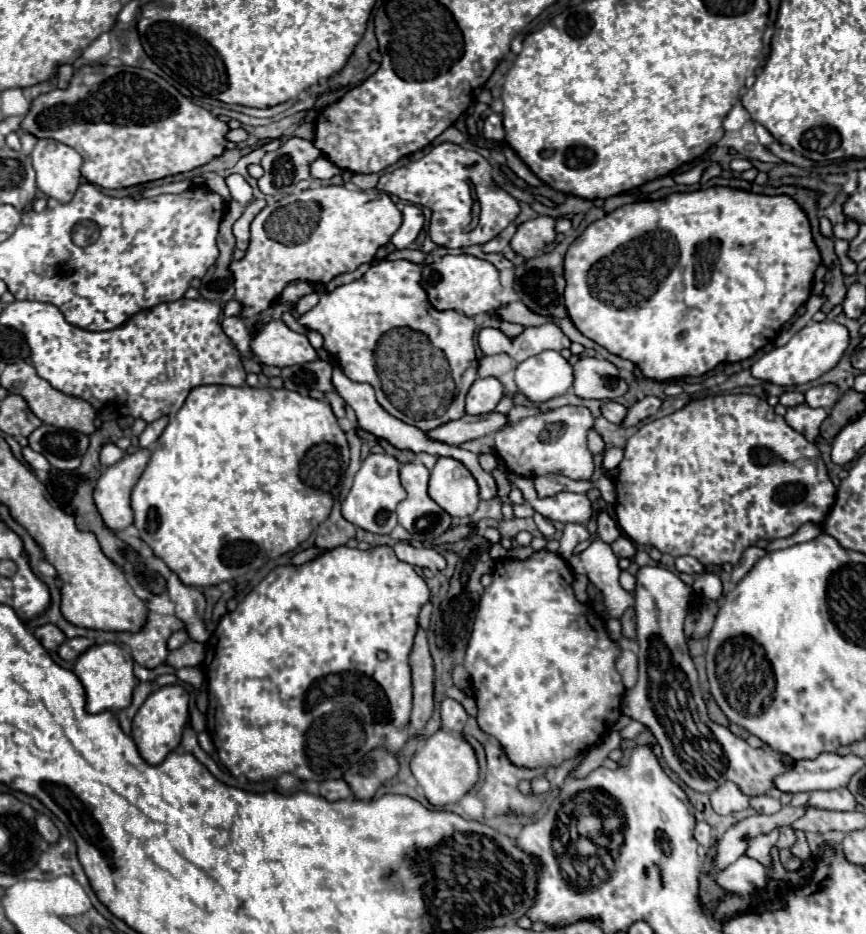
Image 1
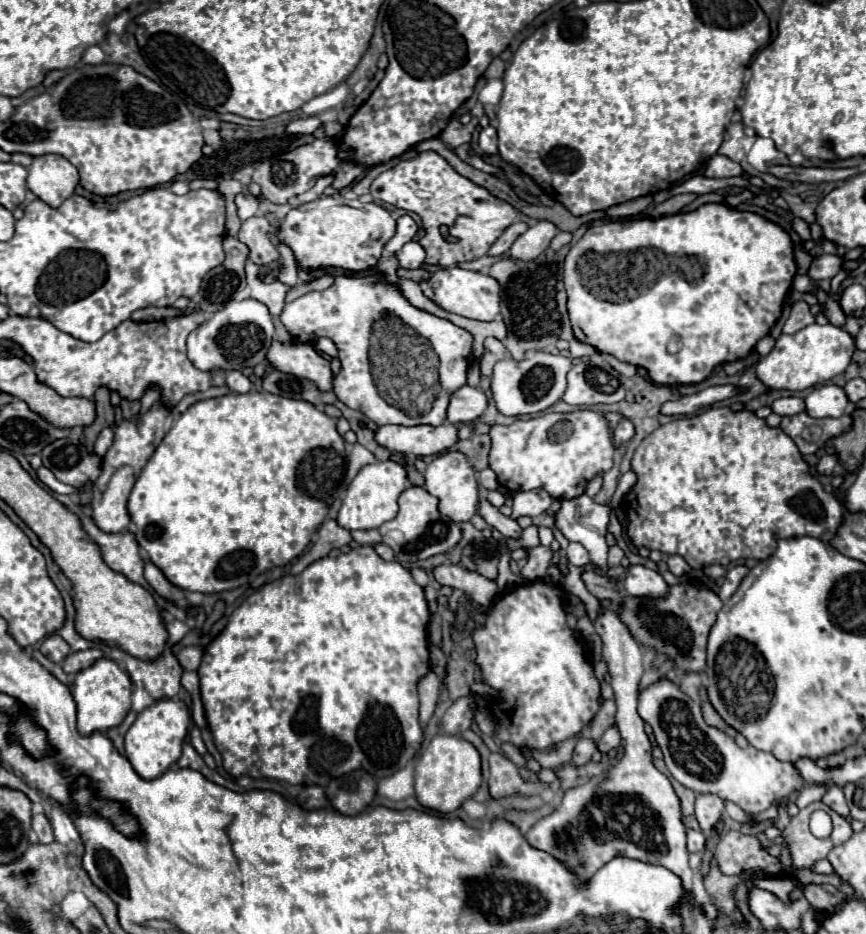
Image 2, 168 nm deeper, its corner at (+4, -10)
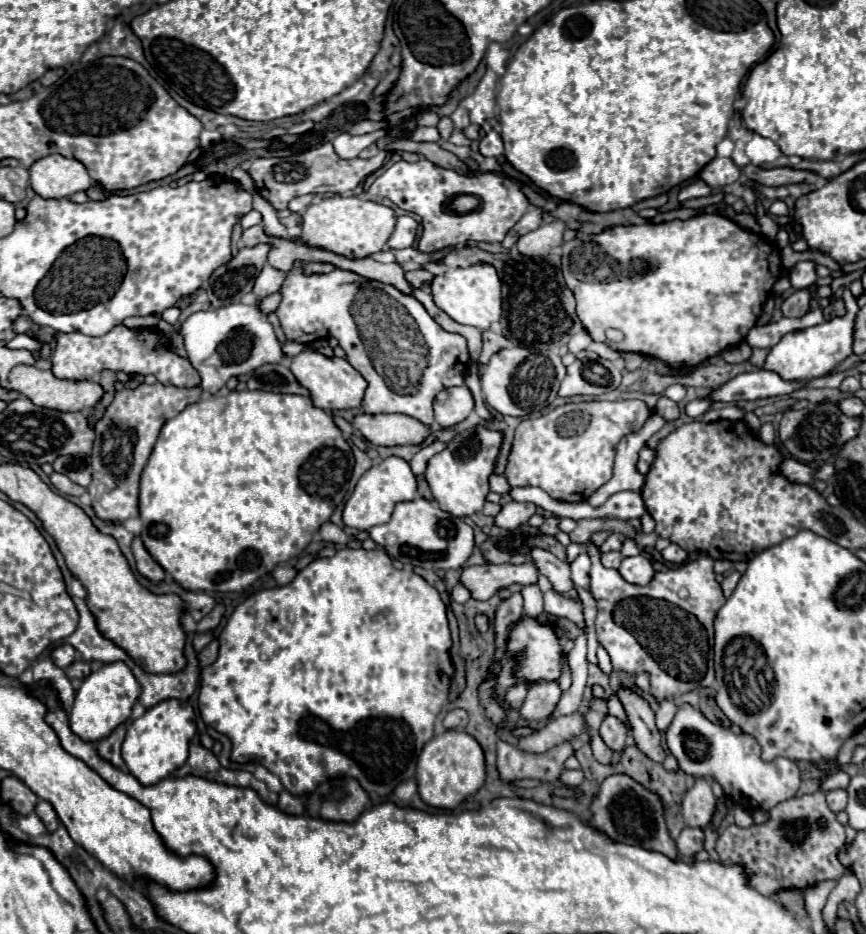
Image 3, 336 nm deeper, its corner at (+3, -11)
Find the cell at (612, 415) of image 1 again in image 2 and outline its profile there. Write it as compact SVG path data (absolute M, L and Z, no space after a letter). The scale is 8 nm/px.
M623 419L623 421L617 423L617 427L615 427L615 443L617 445L629 441L633 435L635 435L635 427L633 427L633 423L629 419Z

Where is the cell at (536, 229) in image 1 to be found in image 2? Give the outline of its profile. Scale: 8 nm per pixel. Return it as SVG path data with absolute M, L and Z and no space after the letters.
M539 221L537 225L529 227L513 245L509 255L519 261L533 261L539 257L551 243L551 239L559 233L559 229L549 221Z

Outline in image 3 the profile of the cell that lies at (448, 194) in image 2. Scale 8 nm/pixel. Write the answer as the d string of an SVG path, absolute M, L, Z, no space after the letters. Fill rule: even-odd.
M428 160L418 162L396 162L390 166L376 182L370 186L372 194L378 194L382 198L392 200L398 208L414 212L424 222L424 236L418 242L418 250L422 252L434 252L442 248L456 246L466 240L476 242L502 242L506 232L524 216L528 208L526 196L520 192L520 188L506 176L486 172L480 176L462 176L454 170L440 168ZM458 194L472 194L480 198L480 206L474 212L468 212L464 216L458 216L454 212L446 210L446 204L458 196Z

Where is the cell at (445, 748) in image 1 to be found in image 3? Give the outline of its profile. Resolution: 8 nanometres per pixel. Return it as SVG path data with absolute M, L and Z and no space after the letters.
M446 730L440 736L434 736L422 750L416 768L418 792L420 798L434 808L456 808L470 794L474 794L486 780L484 768L484 752L480 744L468 734L460 730Z

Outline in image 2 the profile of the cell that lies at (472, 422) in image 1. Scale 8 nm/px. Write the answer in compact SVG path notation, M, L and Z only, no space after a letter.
M443 423L439 427L383 425L377 429L375 439L389 451L411 457L431 457L449 451L459 441L459 427L453 423Z

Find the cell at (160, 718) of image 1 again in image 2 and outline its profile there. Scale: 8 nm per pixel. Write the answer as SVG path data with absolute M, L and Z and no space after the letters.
M161 699L141 711L125 735L125 755L133 769L143 779L155 779L165 773L181 757L181 745L187 735L187 727L189 711L187 705L179 699Z

